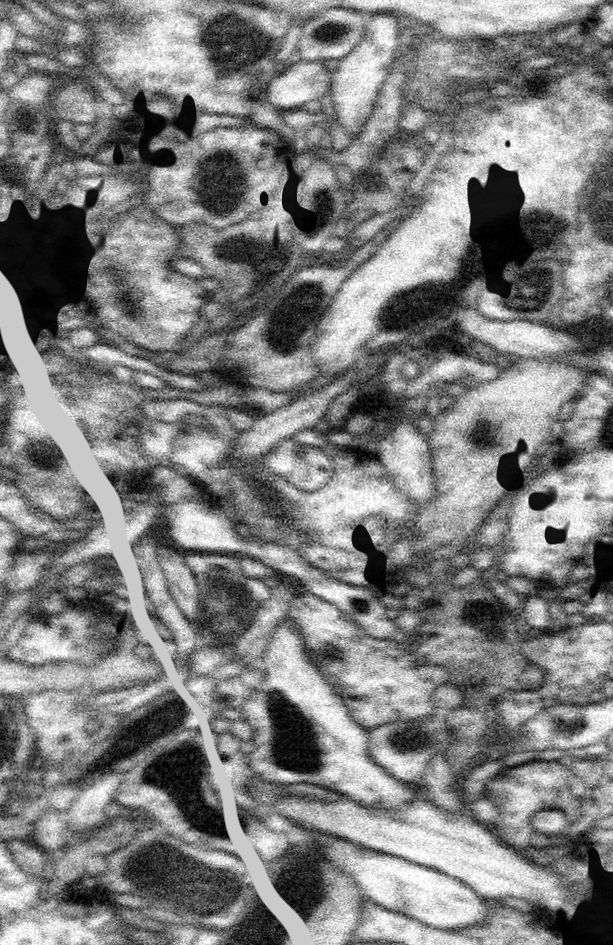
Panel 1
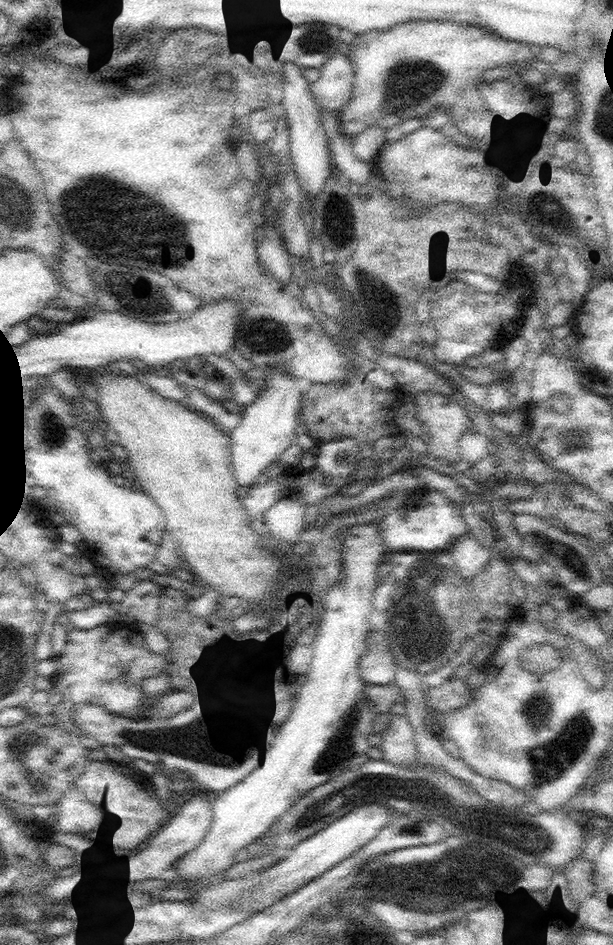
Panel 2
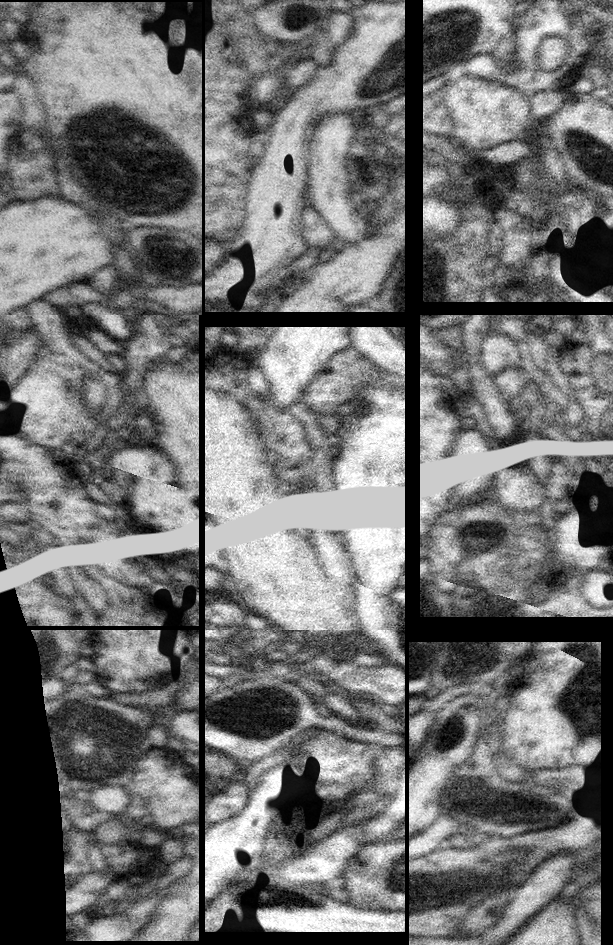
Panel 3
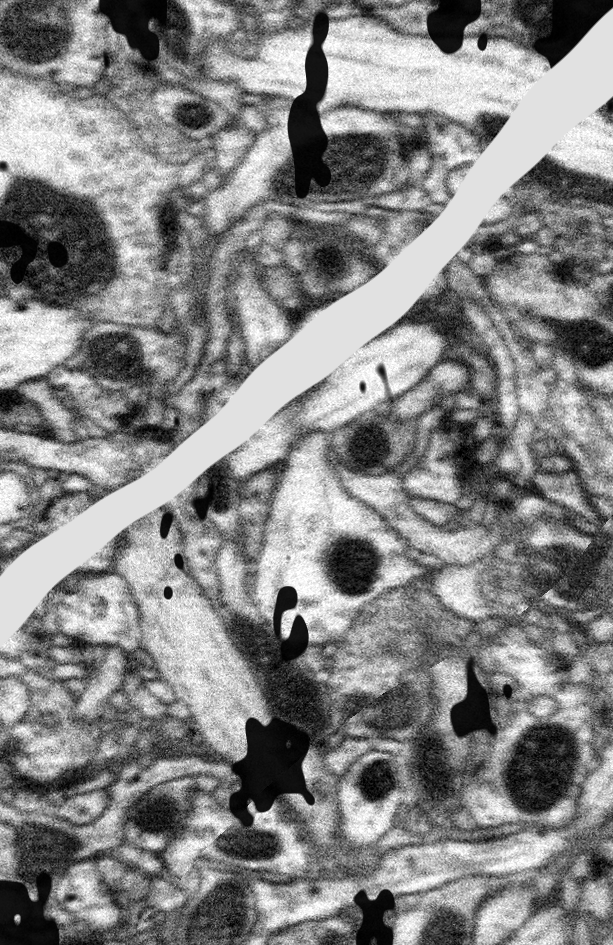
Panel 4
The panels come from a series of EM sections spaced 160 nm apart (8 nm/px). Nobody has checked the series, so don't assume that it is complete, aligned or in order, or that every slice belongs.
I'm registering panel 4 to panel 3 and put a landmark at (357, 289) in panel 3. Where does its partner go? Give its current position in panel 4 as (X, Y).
(311, 418)

